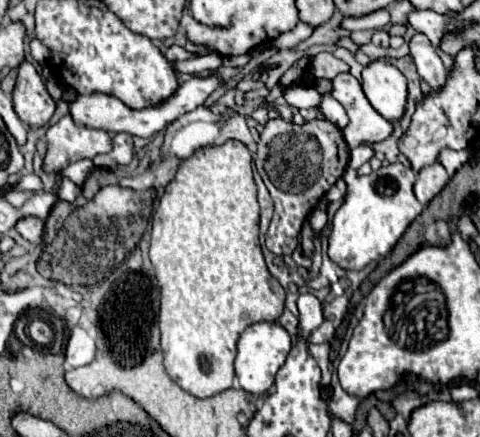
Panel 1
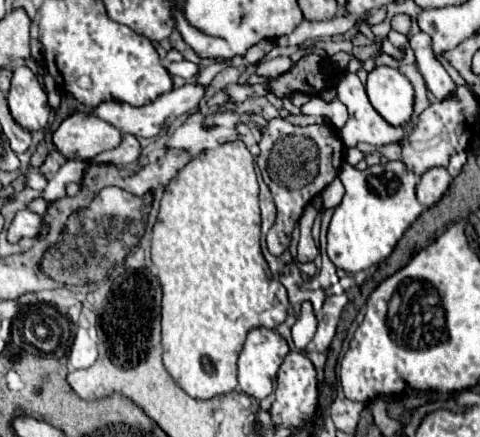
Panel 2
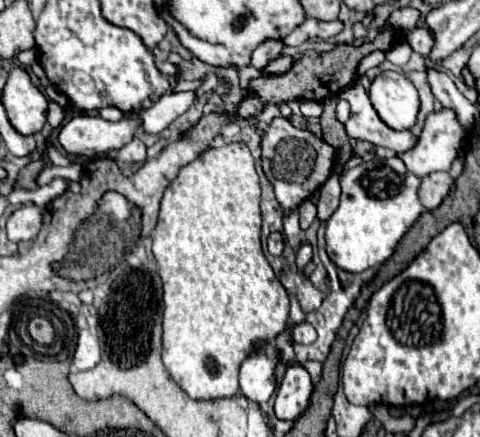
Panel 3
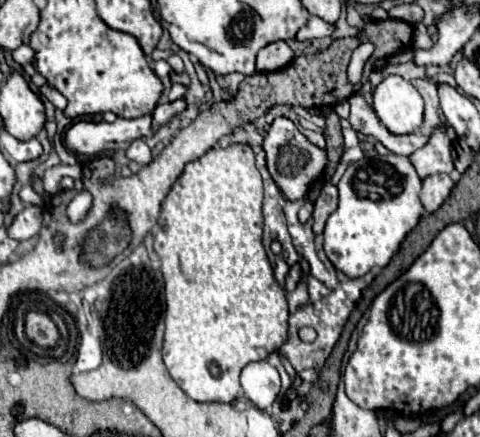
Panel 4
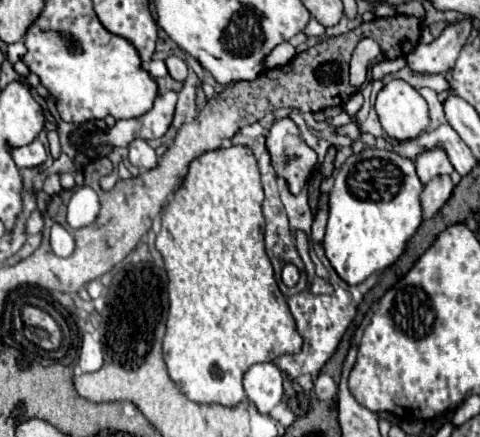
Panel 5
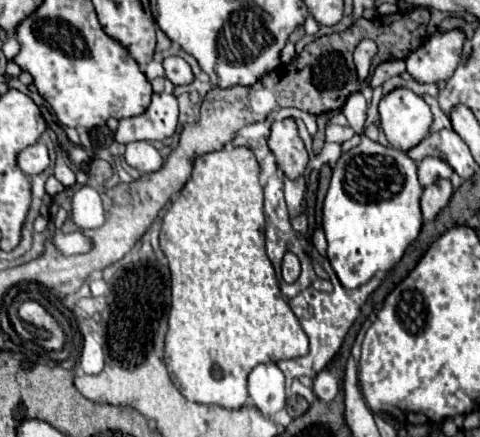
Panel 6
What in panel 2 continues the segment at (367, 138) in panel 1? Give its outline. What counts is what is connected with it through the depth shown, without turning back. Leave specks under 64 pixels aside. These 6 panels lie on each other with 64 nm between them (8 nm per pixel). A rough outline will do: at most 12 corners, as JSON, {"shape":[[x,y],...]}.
{"shape":[[356,74],[336,76],[336,98],[350,118],[340,130],[346,148],[382,146],[406,136],[370,104]]}

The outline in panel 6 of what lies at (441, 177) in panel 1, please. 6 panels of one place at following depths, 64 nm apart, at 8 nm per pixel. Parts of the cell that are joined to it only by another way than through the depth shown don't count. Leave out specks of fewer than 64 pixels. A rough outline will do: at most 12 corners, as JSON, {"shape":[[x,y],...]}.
{"shape":[[450,180],[424,188],[422,216],[434,220],[452,196]]}

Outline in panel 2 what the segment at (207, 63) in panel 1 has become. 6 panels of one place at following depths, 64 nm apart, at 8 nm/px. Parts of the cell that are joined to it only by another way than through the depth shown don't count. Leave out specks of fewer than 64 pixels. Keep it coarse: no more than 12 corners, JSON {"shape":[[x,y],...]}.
{"shape":[[190,60],[166,64],[168,72],[194,80],[198,76],[198,64]]}

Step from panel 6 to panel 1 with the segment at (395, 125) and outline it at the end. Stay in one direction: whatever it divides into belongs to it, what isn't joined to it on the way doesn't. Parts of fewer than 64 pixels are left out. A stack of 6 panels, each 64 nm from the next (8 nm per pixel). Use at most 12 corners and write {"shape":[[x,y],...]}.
{"shape":[[378,58],[362,90],[390,122],[404,114],[406,78]]}

